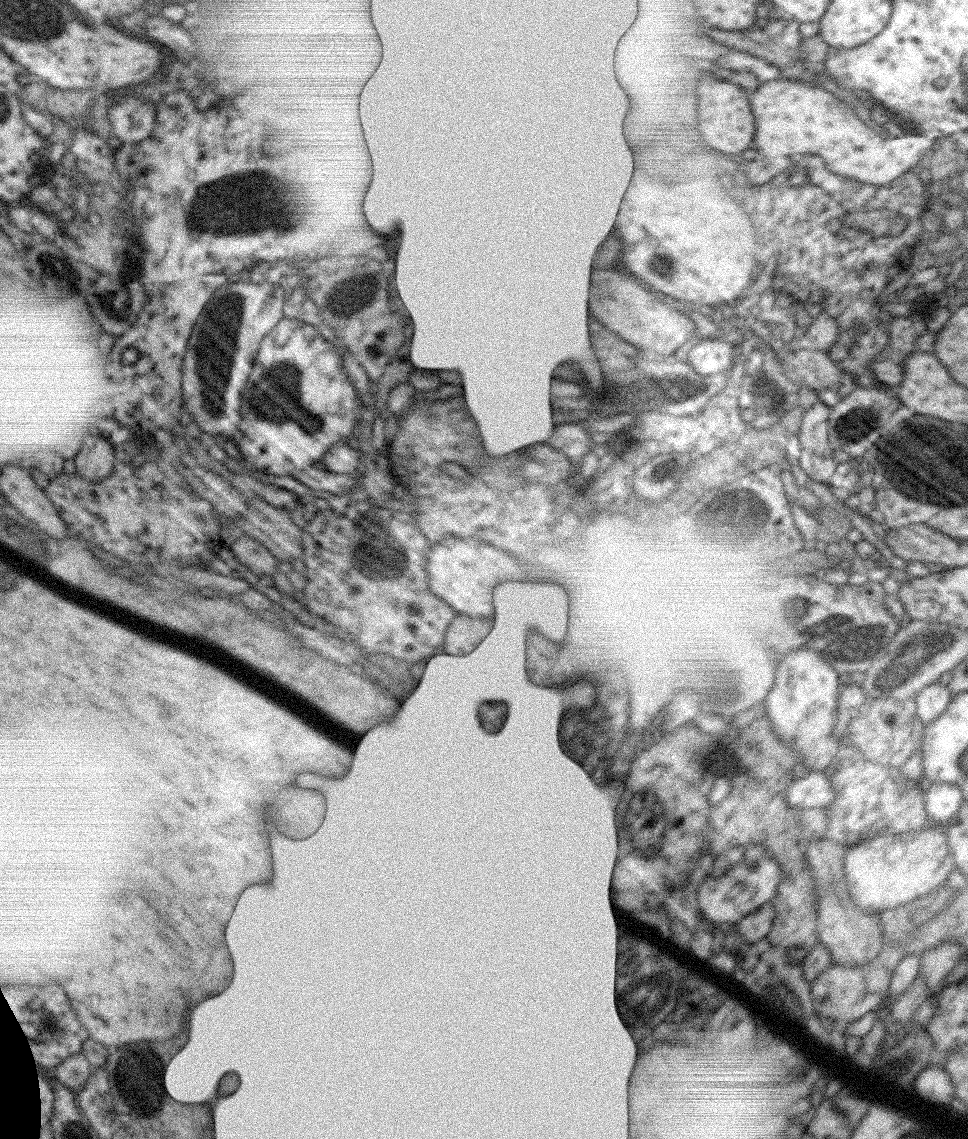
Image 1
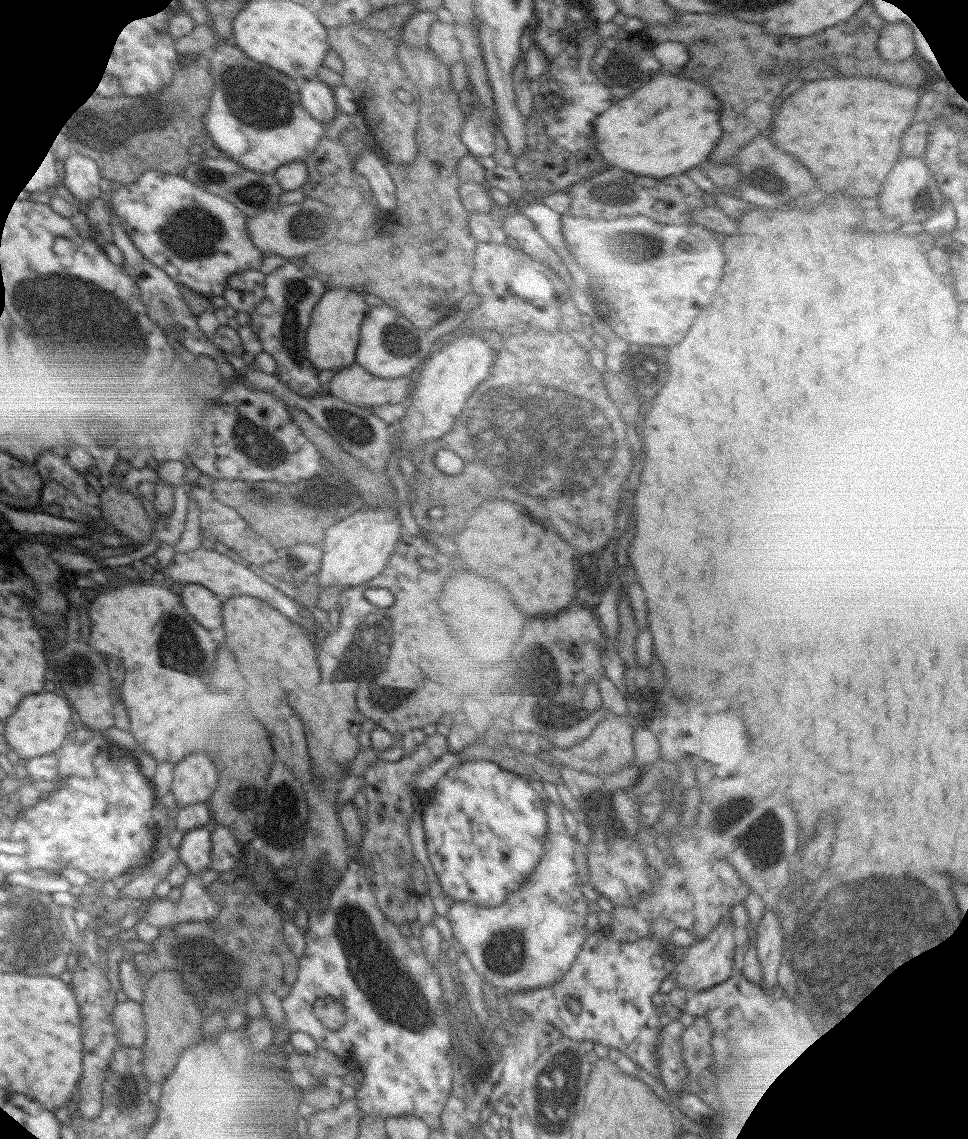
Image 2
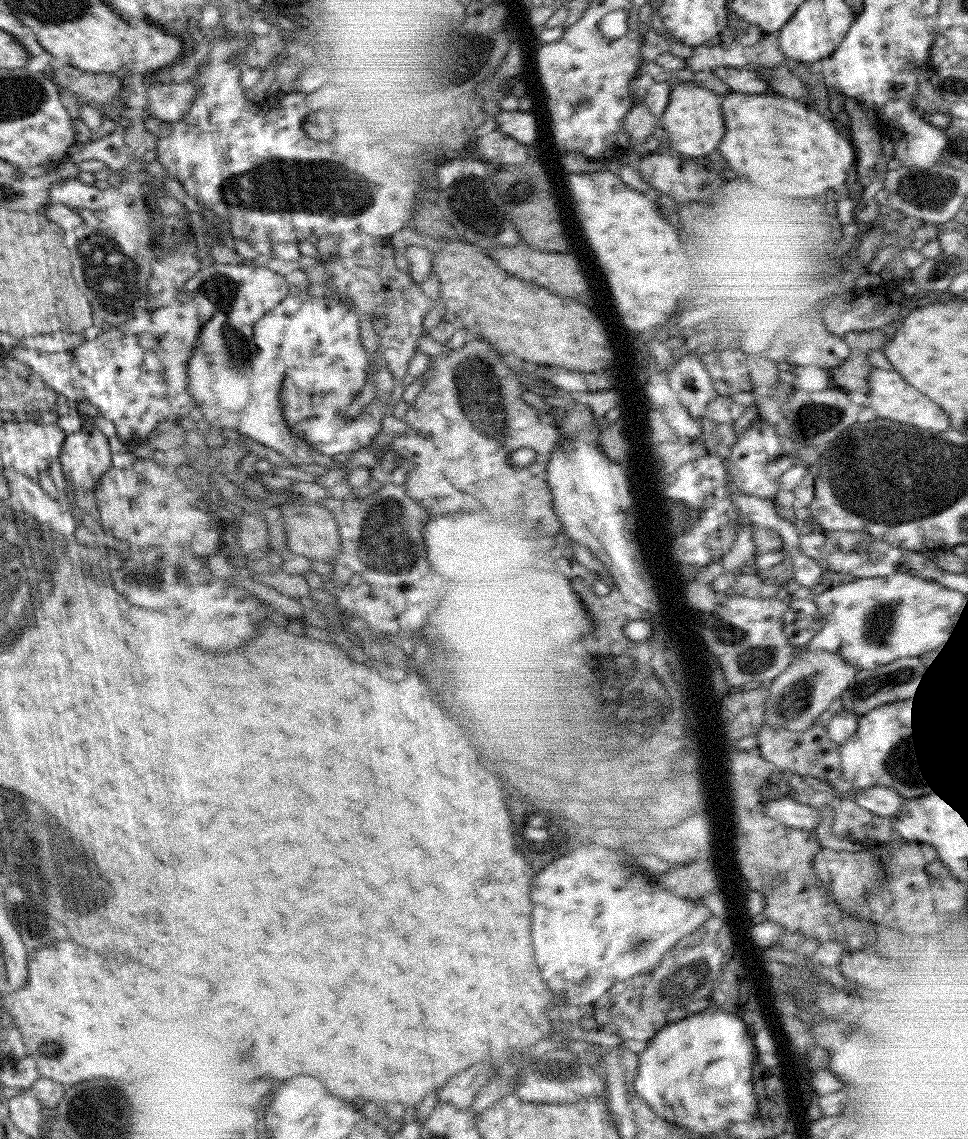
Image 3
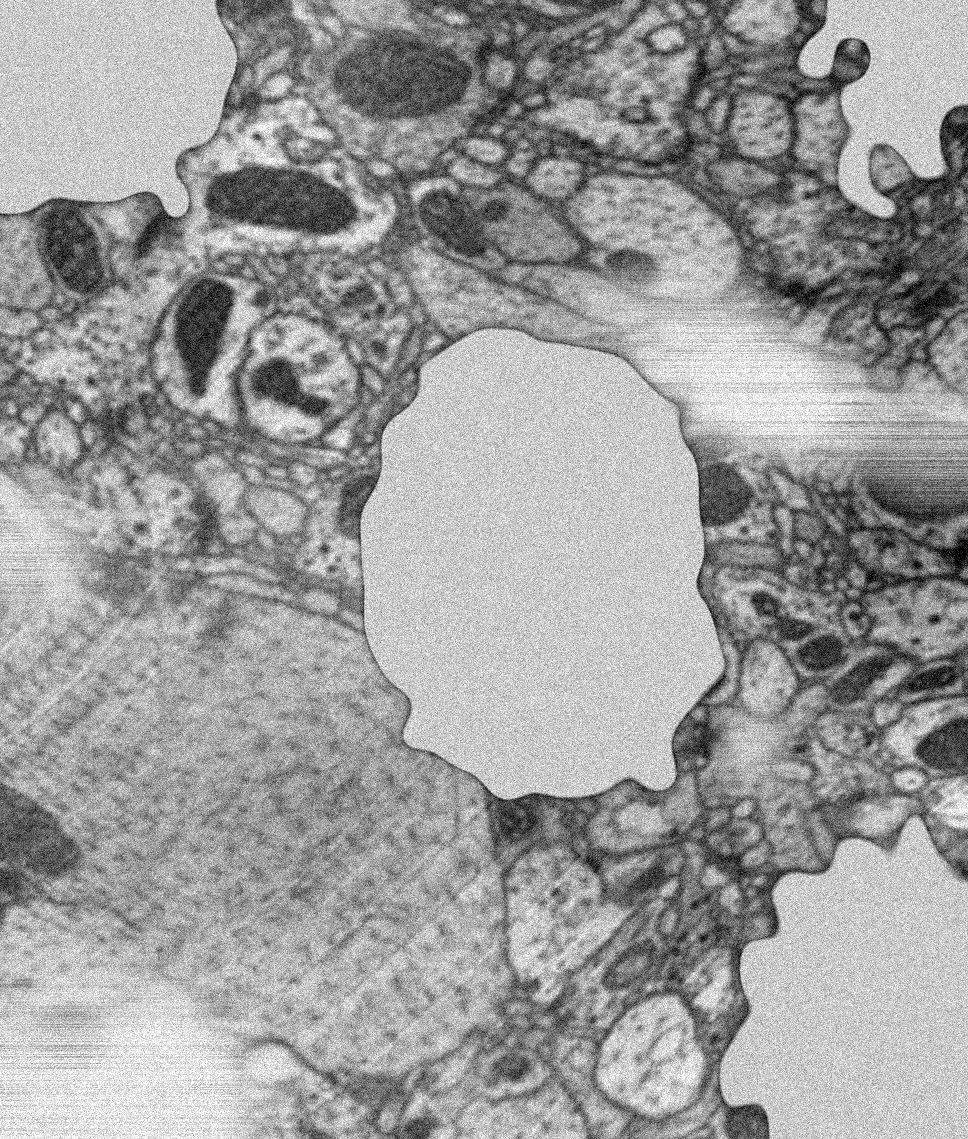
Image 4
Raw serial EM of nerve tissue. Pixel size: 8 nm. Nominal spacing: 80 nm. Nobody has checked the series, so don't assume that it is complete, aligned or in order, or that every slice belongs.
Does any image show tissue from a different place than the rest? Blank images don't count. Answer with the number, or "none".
none

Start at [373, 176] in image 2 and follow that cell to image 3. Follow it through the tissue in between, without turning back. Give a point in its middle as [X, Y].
[797, 817]

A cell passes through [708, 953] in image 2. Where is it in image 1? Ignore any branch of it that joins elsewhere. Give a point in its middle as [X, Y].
[94, 460]

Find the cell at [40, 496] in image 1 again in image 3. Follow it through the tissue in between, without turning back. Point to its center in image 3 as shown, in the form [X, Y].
[52, 514]

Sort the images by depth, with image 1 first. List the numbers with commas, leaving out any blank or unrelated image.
1, 4, 3, 2

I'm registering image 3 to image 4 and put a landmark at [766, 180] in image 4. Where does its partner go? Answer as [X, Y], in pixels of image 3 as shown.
[696, 180]

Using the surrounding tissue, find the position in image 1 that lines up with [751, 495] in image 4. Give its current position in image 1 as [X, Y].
[777, 511]

